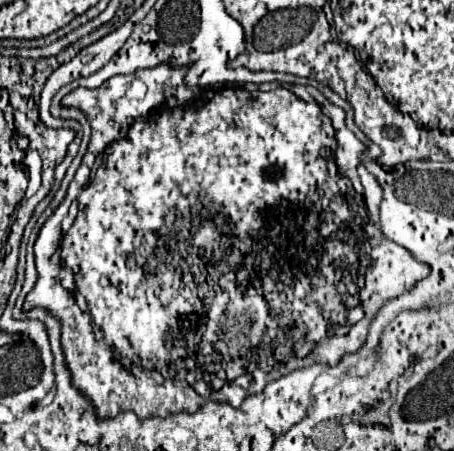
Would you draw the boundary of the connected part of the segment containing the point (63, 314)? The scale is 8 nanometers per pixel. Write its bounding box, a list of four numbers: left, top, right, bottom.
[24,63,430,420]

